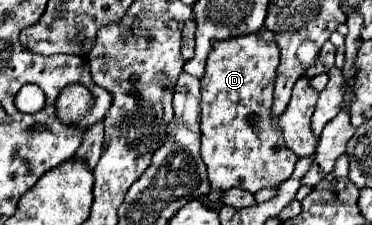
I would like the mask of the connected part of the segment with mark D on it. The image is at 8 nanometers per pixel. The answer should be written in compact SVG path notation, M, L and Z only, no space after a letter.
M266 29L256 31L252 35L234 37L228 41L218 41L212 47L212 53L206 63L206 73L202 77L202 161L208 169L208 181L212 189L232 189L240 187L244 191L256 193L266 187L276 187L280 181L288 179L294 171L296 155L288 151L282 139L282 129L278 119L272 117L272 91L276 79L280 51L276 49L276 41L272 33Z

